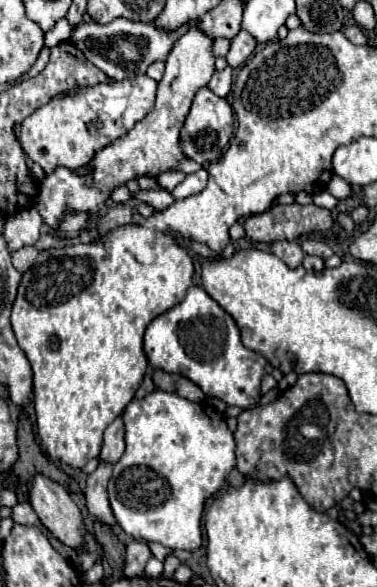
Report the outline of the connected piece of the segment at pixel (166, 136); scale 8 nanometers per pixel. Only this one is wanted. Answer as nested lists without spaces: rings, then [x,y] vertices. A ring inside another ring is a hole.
[[[191,26],[173,44],[165,62],[165,74],[157,88],[157,102],[153,110],[141,122],[137,122],[135,128],[129,130],[121,140],[109,144],[91,160],[95,170],[89,176],[85,178],[75,176],[69,168],[55,168],[51,174],[47,174],[47,178],[39,184],[39,192],[35,198],[35,208],[39,210],[47,226],[55,228],[61,222],[65,210],[81,210],[97,214],[103,202],[109,198],[111,188],[125,184],[131,178],[145,174],[161,174],[171,168],[177,168],[185,174],[201,170],[201,164],[185,160],[177,146],[179,146],[179,130],[185,122],[185,116],[189,114],[189,106],[191,100],[195,98],[195,92],[207,86],[207,82],[215,72],[213,42],[215,40],[199,26]]]

